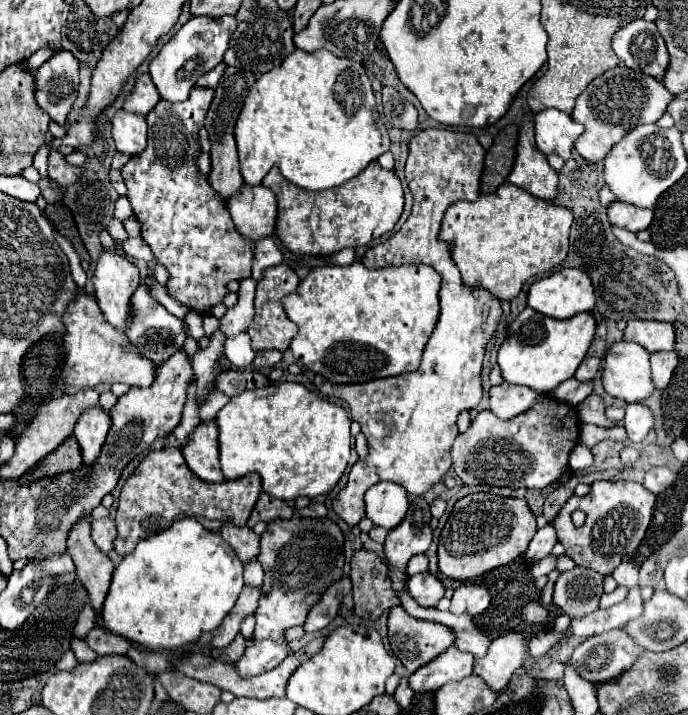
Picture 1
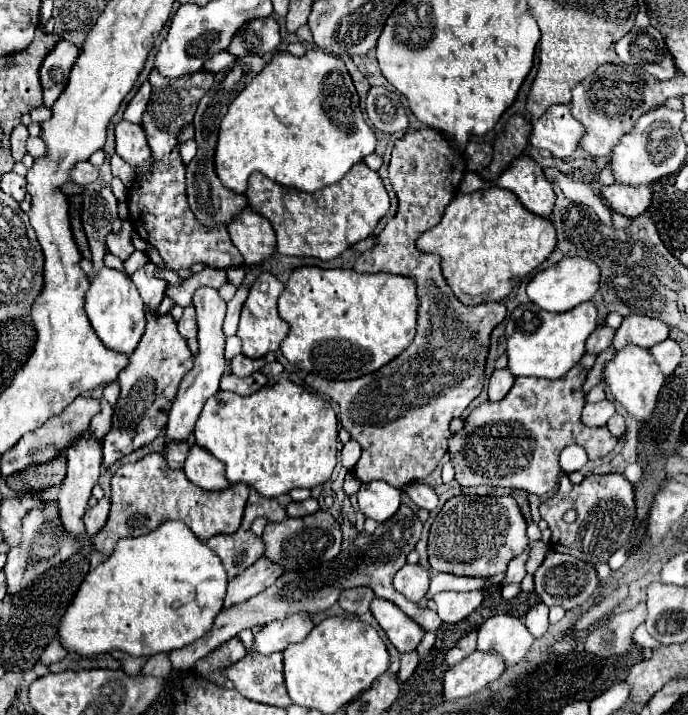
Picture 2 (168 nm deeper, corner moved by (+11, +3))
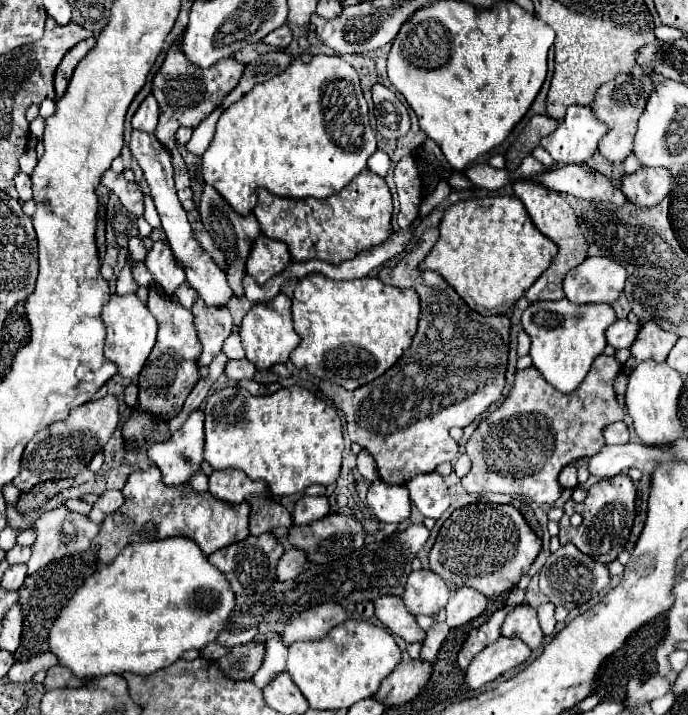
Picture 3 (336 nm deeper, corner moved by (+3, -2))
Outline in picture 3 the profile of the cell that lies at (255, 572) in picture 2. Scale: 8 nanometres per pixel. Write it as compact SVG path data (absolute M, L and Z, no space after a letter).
M289 549L281 555L281 559L277 563L277 581L295 579L307 567L309 567L309 563L305 559L305 553L299 549Z

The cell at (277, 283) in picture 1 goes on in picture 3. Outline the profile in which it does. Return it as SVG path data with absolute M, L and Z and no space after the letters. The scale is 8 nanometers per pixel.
M279 293L267 303L253 305L241 323L239 333L241 333L241 343L243 343L247 359L259 371L269 369L275 363L285 363L291 351L299 345L299 335L293 329L293 321L291 321L291 299L285 293Z

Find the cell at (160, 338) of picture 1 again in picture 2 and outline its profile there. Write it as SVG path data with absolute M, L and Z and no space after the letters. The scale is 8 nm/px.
M147 260L147 264L131 276L139 294L141 294L141 298L143 298L143 302L145 302L145 306L147 306L147 310L153 312L153 314L157 312L157 306L163 300L163 294L165 294L165 288L167 288L167 282L157 278L155 270L157 270L157 266L151 260Z

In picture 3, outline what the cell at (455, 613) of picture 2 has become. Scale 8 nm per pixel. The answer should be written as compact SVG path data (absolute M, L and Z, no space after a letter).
M459 587L447 603L447 625L459 627L467 621L479 617L487 607L487 597L479 591L473 591L471 587Z

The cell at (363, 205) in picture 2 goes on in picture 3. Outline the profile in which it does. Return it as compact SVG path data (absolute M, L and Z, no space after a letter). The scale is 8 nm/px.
M365 169L345 191L331 195L329 199L285 199L259 189L259 201L253 209L261 231L271 239L287 243L293 261L321 259L329 263L341 263L353 259L369 247L377 247L389 239L393 201L387 183L377 173Z

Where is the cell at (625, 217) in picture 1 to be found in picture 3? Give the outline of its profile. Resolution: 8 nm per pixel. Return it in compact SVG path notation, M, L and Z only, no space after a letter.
M637 169L633 175L625 175L621 191L627 201L637 207L653 207L671 189L671 173L667 169Z

